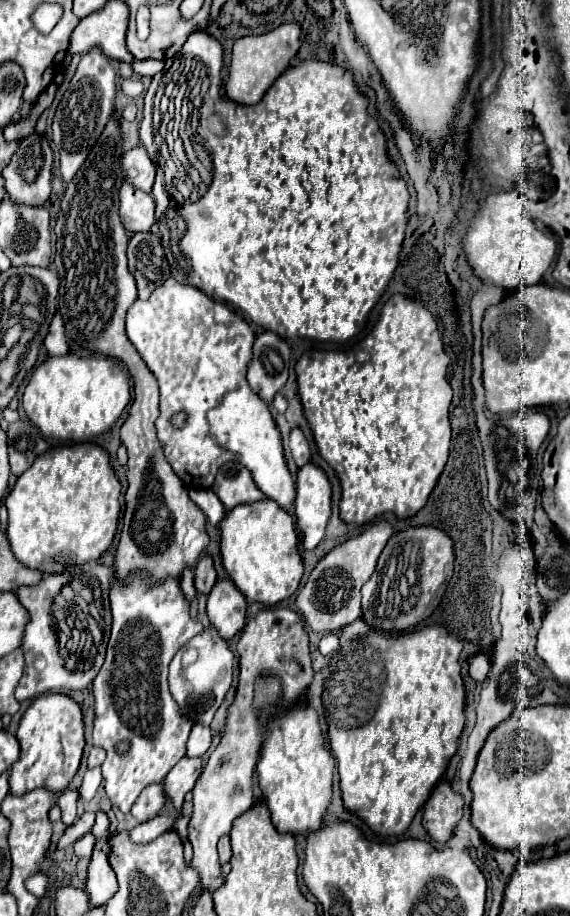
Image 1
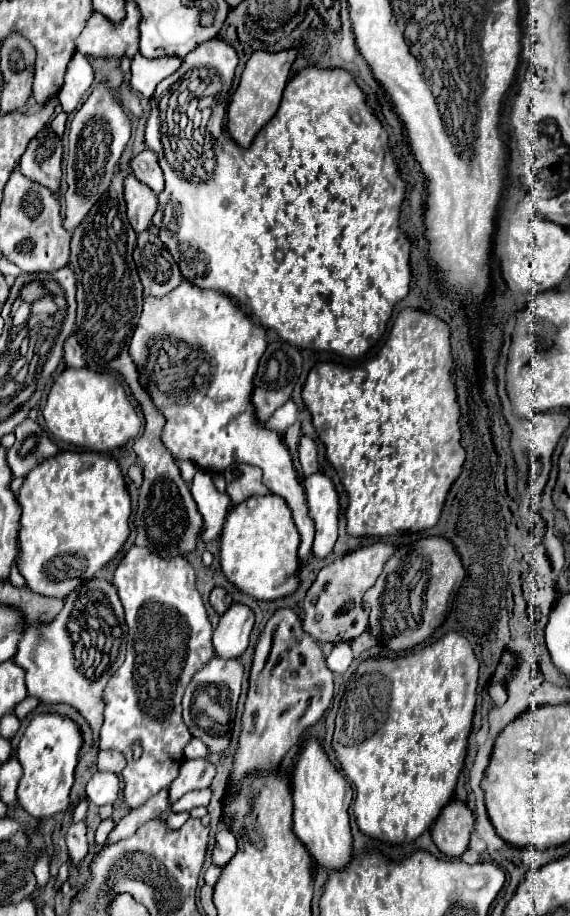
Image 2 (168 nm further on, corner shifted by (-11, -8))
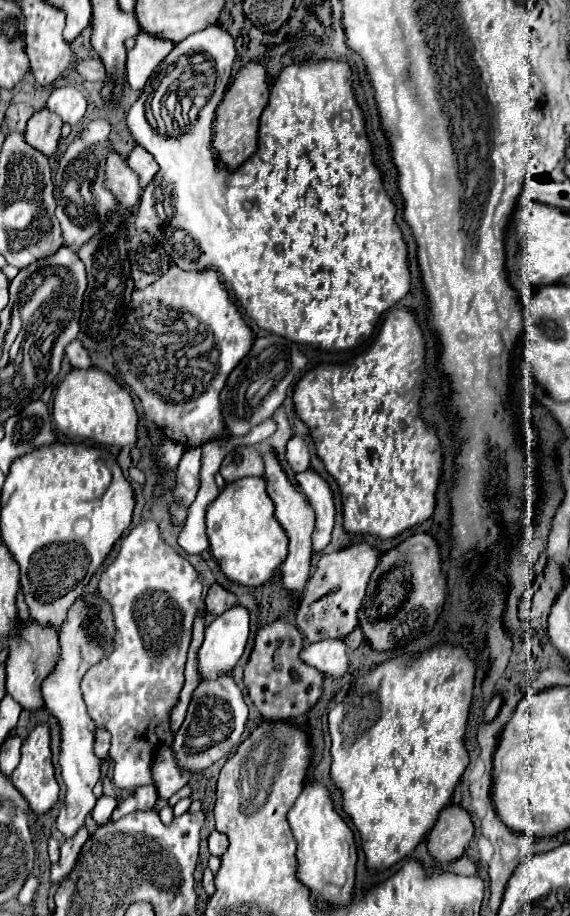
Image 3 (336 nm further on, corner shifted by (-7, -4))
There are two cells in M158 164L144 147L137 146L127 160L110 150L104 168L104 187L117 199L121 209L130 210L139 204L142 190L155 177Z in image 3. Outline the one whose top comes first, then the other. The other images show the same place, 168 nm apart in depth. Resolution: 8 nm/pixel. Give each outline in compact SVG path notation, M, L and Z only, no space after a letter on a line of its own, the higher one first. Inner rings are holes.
M139 144L129 153L127 164L136 174L138 185L142 190L145 190L145 186L153 180L158 171L158 164L153 155Z
M110 150L104 168L104 187L117 199L121 209L130 210L139 204L142 188L136 174L130 169L127 160Z

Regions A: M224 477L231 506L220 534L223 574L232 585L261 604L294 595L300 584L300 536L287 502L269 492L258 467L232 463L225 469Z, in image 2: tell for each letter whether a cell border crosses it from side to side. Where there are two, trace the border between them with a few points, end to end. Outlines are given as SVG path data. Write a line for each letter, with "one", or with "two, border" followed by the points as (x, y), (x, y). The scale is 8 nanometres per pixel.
A: two, border (269, 493), (250, 496), (239, 504), (231, 506)

